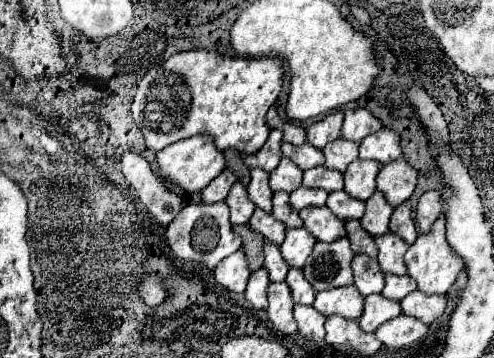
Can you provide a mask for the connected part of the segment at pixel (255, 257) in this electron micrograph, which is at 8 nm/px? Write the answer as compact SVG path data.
M237 225L233 227L233 233L241 235L243 237L243 251L245 251L245 257L247 257L247 265L249 265L249 271L255 271L255 269L261 269L263 261L261 261L261 249L263 249L263 237L257 237L257 233L253 233L247 225Z

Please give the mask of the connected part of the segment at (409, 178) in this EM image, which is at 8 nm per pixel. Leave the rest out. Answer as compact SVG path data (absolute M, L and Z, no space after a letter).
M401 157L389 165L383 165L377 175L377 189L385 195L391 207L405 203L417 185L417 171Z

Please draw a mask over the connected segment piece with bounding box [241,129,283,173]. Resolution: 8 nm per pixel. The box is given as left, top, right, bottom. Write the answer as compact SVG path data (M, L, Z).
M273 129L271 133L269 133L269 139L267 139L267 143L259 149L259 153L253 153L253 155L241 155L243 157L243 163L249 167L249 169L255 169L255 167L259 167L259 169L263 169L263 171L267 171L267 173L271 173L277 165L279 165L279 161L281 161L281 139L283 139L283 133L281 131L277 131L277 129Z

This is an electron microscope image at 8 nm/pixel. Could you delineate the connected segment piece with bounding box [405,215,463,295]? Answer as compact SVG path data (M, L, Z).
M443 215L435 221L433 229L425 235L419 235L417 241L407 249L405 253L405 265L407 265L407 275L417 281L417 289L425 295L445 295L449 287L455 283L459 271L463 269L463 261L451 253L451 247L445 239L445 221Z

